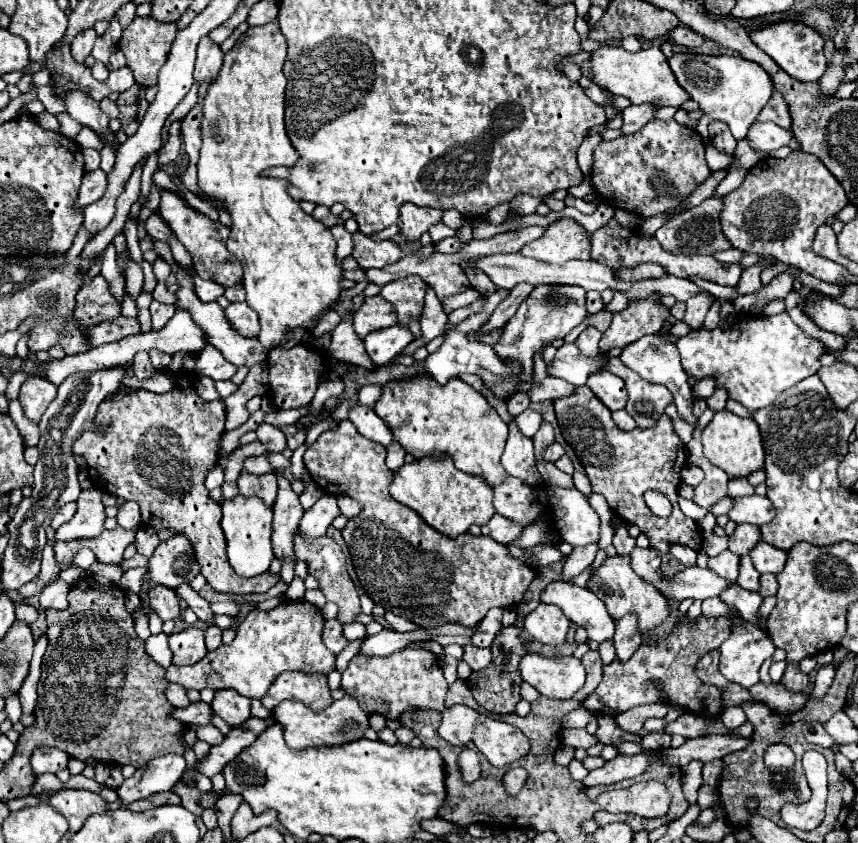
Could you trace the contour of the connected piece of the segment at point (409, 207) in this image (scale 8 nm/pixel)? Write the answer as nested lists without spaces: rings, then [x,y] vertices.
[[[404,204],[400,206],[400,218],[398,218],[398,228],[404,240],[416,242],[424,232],[430,230],[436,222],[442,220],[442,210],[436,208],[422,208],[416,204]]]

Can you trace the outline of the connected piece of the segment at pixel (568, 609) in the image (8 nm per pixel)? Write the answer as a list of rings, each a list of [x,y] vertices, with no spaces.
[[[556,580],[546,586],[540,598],[546,604],[556,604],[558,608],[562,608],[564,614],[576,626],[582,626],[588,632],[588,640],[600,644],[612,638],[614,620],[606,612],[604,602],[600,602],[600,598],[592,594],[588,588],[580,588],[570,582]]]

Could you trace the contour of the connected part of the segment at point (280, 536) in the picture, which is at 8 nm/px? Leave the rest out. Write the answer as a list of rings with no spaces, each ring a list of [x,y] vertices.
[[[274,470],[274,474],[278,478],[278,496],[276,496],[276,502],[274,502],[272,544],[274,544],[276,558],[284,560],[286,556],[294,554],[292,536],[298,528],[298,522],[304,514],[304,508],[298,500],[298,494],[290,486],[290,480],[280,470]]]

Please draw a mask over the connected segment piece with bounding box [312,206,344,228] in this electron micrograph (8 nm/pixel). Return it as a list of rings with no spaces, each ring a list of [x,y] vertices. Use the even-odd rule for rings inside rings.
[[[316,206],[314,212],[312,212],[312,216],[314,216],[316,220],[320,220],[320,222],[322,222],[324,226],[328,226],[328,228],[344,222],[340,216],[334,216],[334,214],[330,212],[330,208],[326,208],[326,206]]]

